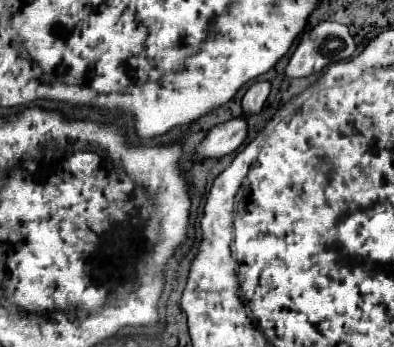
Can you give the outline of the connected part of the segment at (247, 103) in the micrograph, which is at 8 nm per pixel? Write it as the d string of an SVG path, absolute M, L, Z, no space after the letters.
M256 82L248 88L248 92L242 98L242 114L244 116L254 116L262 110L266 98L270 92L270 84L268 82Z

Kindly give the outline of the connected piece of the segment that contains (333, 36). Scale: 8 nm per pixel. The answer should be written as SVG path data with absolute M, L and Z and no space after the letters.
M320 22L312 30L302 34L302 40L292 54L286 76L302 78L320 72L330 62L346 60L354 54L356 42L352 40L348 28L338 22Z

